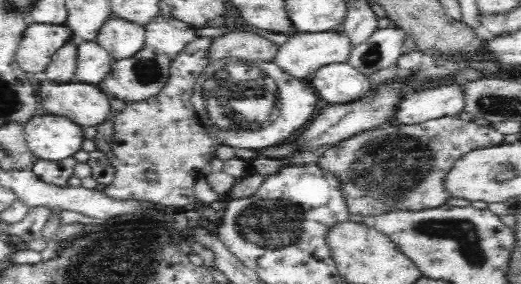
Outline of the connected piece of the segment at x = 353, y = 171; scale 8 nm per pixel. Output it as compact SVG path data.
M460 116L429 118L417 123L396 120L394 125L380 125L375 129L357 133L320 152L316 162L319 168L325 170L337 181L341 196L345 200L347 215L361 215L366 218L384 216L391 212L420 212L435 207L448 206L452 193L448 190L448 179L456 161L465 154L476 149L501 145L504 135L491 125L479 125L475 121L466 121Z

